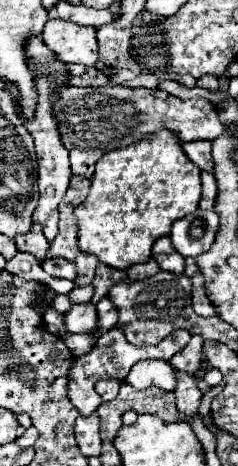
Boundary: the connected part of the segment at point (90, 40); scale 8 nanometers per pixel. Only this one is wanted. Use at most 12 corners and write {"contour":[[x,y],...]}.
{"contour":[[48,20],[42,40],[62,62],[94,66],[96,28]]}

